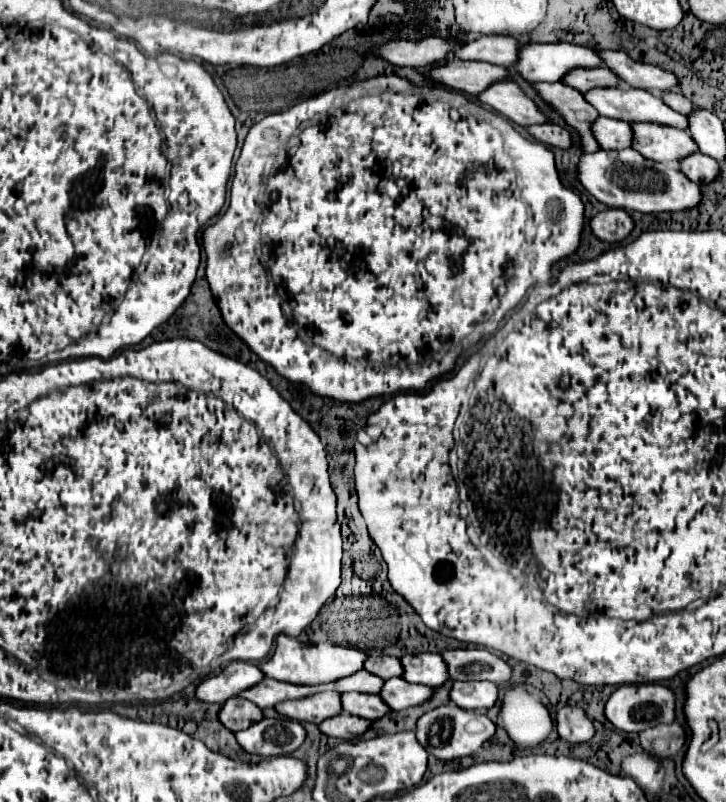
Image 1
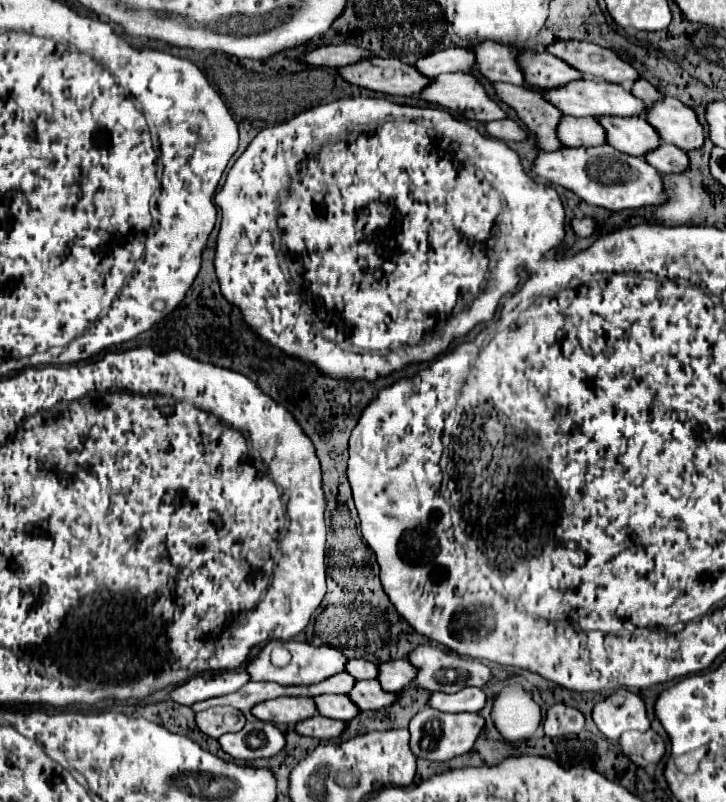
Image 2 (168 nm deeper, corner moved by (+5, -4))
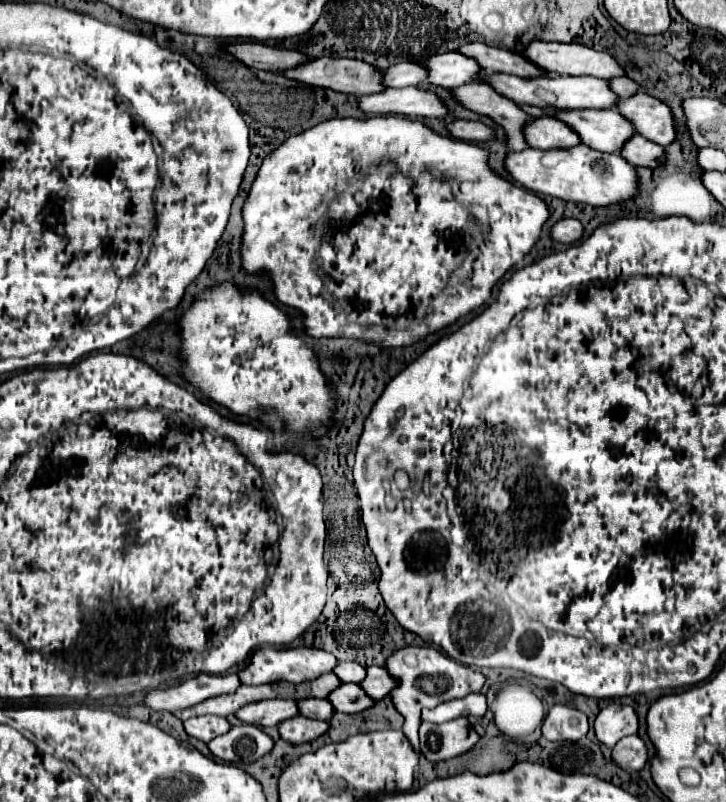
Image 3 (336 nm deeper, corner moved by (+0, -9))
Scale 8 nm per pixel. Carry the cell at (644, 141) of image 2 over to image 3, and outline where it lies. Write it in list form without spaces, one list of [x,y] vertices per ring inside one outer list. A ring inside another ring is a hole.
[[[519,105],[531,117],[555,117],[567,123],[581,139],[583,145],[605,151],[605,153],[619,153],[621,143],[633,135],[633,127],[629,121],[617,113],[617,109],[555,109],[555,107],[533,107],[533,105]]]

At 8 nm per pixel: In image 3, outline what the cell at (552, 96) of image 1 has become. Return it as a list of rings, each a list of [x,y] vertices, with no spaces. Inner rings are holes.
[[[467,83],[461,87],[453,87],[451,95],[461,107],[479,115],[487,115],[499,127],[503,127],[507,149],[519,151],[527,147],[525,137],[521,135],[521,125],[525,125],[531,117],[523,115],[523,111],[511,99],[497,95],[491,87],[485,87],[483,83]]]

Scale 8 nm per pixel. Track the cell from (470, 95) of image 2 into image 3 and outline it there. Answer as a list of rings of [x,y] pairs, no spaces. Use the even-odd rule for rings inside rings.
[[[419,87],[385,89],[381,93],[361,95],[357,107],[365,115],[417,115],[417,117],[443,117],[447,115],[445,105],[437,99],[433,91],[423,91]]]

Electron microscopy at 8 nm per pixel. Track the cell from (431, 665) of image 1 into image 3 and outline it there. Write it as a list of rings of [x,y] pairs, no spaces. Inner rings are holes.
[[[367,667],[367,675],[359,685],[371,699],[377,699],[377,701],[387,697],[389,691],[397,687],[397,683],[389,679],[389,673],[385,671],[385,667]]]

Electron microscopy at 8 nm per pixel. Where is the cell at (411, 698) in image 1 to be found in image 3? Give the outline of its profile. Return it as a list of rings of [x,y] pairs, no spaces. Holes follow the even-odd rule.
[[[341,683],[329,693],[327,699],[339,713],[359,713],[375,703],[369,699],[369,695],[365,695],[365,691],[361,691],[361,685],[357,683]]]

